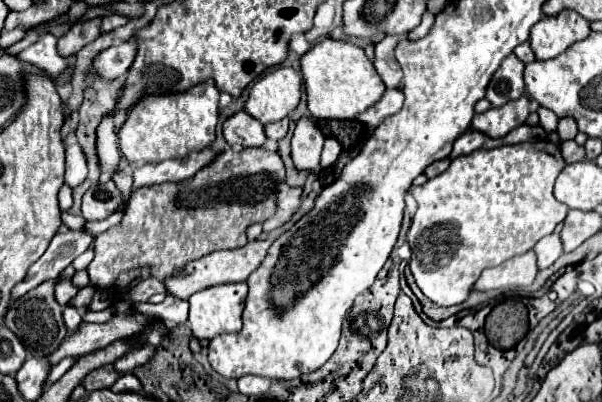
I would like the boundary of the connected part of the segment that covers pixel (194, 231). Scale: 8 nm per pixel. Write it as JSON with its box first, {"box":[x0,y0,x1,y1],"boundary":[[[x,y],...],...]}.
{"box":[87,148,285,298],"boundary":[[[227,148],[189,180],[135,190],[131,194],[123,220],[117,226],[95,236],[93,242],[95,258],[87,266],[91,284],[97,290],[111,292],[113,298],[117,298],[119,292],[115,292],[115,282],[123,272],[149,268],[153,278],[167,280],[169,276],[173,276],[173,272],[177,272],[177,268],[183,268],[185,264],[201,256],[207,256],[215,250],[233,250],[245,246],[247,228],[255,222],[265,222],[275,214],[279,184],[285,180],[283,174],[285,174],[285,164],[277,150],[243,148],[235,152],[233,148]]]}

